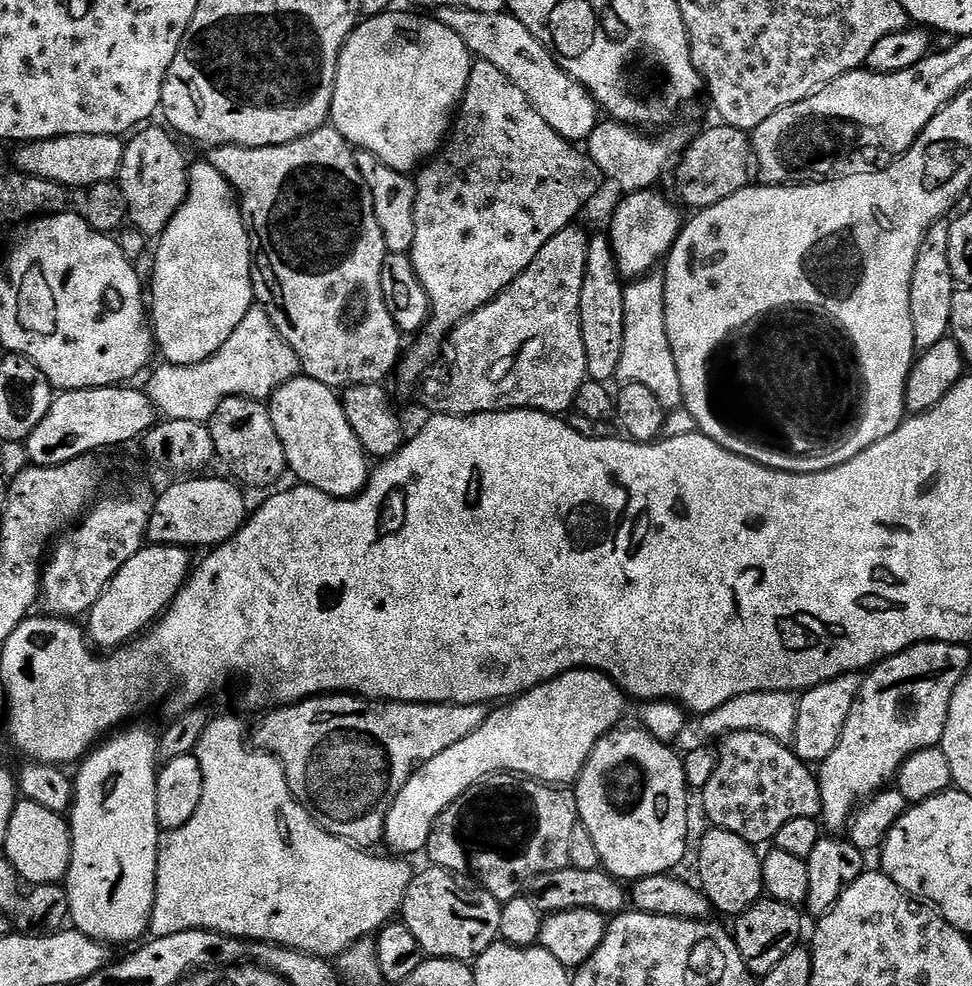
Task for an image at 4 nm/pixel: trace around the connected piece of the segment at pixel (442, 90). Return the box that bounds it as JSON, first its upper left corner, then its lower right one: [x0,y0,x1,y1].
[330,10,474,174]

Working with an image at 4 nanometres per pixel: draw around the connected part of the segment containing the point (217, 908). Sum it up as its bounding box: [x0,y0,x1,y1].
[150,716,414,958]

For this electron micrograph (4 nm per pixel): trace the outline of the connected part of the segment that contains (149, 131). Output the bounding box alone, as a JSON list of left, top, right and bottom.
[118,126,190,238]

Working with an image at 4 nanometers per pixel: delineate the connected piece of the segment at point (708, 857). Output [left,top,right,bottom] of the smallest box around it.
[696,827,765,918]

